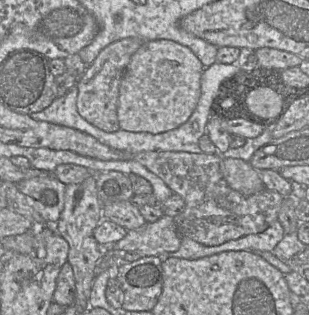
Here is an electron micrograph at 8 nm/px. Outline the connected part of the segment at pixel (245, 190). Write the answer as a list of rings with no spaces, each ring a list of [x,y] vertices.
[[[222,159],[221,173],[233,190],[245,196],[256,194],[265,189],[258,171],[249,162],[242,159]]]

